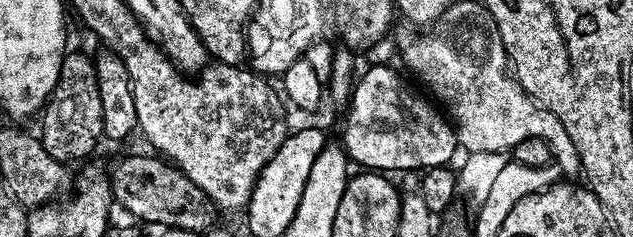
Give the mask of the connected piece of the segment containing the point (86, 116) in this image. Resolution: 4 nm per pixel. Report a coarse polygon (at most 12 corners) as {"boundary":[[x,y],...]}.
{"boundary":[[68,51],[43,148],[83,160],[104,139],[95,61]]}

